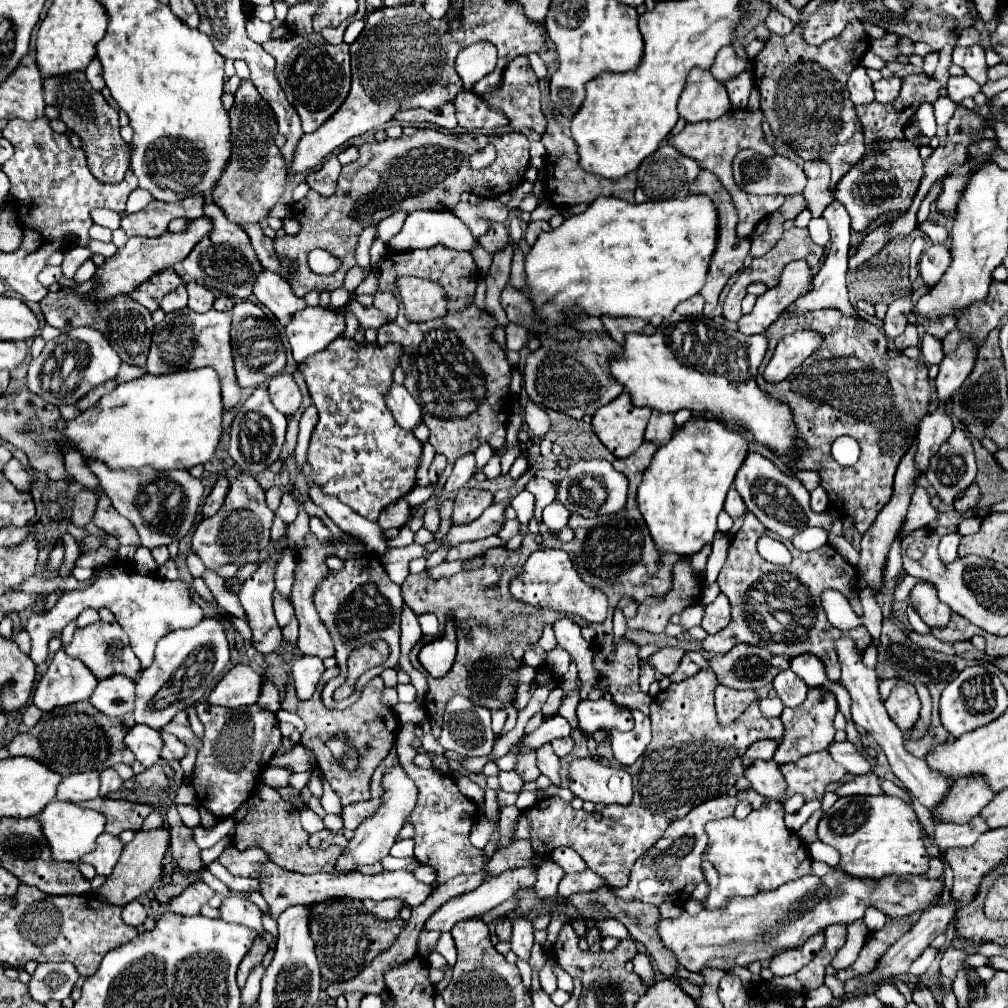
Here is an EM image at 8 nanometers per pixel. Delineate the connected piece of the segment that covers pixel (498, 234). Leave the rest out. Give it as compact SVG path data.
M493 224L493 226L489 228L489 232L479 238L479 242L481 242L483 248L485 248L487 252L491 252L491 254L497 252L497 250L501 250L501 248L509 242L509 234L507 234L505 224Z

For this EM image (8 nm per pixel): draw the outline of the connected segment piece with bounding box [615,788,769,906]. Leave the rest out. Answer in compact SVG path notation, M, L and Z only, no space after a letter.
M741 790L735 796L723 794L719 798L711 798L699 806L695 806L685 818L671 822L671 826L667 828L667 832L653 844L653 848L647 850L647 854L643 854L639 860L635 860L633 868L631 868L631 876L629 876L629 884L623 888L615 888L617 896L623 896L623 900L641 900L647 904L655 904L659 906L665 900L671 902L685 902L693 888L703 880L703 872L701 872L701 860L703 860L703 850L707 844L707 834L705 834L705 824L709 820L717 820L717 818L727 818L733 814L735 806L739 800L751 800L753 810L759 810L769 798L757 794L755 790Z

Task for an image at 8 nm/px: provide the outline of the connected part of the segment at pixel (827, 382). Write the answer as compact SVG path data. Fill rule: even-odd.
M833 308L813 310L795 318L779 318L767 328L767 338L769 342L777 342L795 330L821 332L825 342L783 382L769 384L759 374L757 384L773 398L791 406L799 438L809 446L797 460L797 466L821 472L821 486L831 498L831 508L853 518L857 532L863 534L875 522L887 500L891 500L897 464L915 440L919 422L929 410L931 386L927 364L923 358L911 360L903 354L887 360L887 340L875 324L843 316ZM843 434L853 436L861 446L859 462L849 468L829 458L833 440Z

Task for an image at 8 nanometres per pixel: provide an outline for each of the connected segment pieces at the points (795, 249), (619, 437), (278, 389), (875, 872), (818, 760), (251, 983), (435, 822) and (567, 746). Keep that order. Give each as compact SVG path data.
M791 228L791 230L783 232L783 236L777 240L777 244L775 244L767 254L755 258L749 268L743 268L743 270L737 274L737 278L735 278L733 286L729 288L729 294L727 294L725 302L723 302L723 318L725 318L725 320L731 320L731 322L737 322L737 320L741 318L739 304L741 304L741 300L745 298L745 288L747 288L751 282L763 282L765 286L771 288L771 286L777 284L783 266L787 266L789 262L793 262L793 260L807 260L809 266L815 268L815 266L819 264L821 256L823 256L823 248L811 242L811 238L809 238L809 234L807 234L805 228Z
M623 392L613 402L595 412L591 426L613 456L625 458L643 444L649 414L649 408L637 408L631 404L631 394Z
M279 374L275 376L269 386L269 396L271 396L271 402L275 404L275 408L285 414L285 416L293 416L299 406L301 406L301 392L293 380L291 374Z
M843 796L839 798L817 826L821 842L839 850L839 868L855 878L883 878L891 874L923 874L929 852L921 838L921 824L913 808L901 798L879 796Z
M827 750L807 754L797 762L781 764L779 768L787 782L783 800L791 798L793 794L801 794L807 802L813 798L823 798L825 788L831 782L843 780L849 774L845 768L839 768L835 760L831 760L831 754Z
M259 964L259 966L255 966L255 970L249 974L247 984L245 984L245 988L241 990L241 1002L243 1002L243 1006L251 1006L251 1004L257 1000L263 972L265 972L265 970L263 970L263 966Z
M401 724L399 734L397 734L397 752L399 752L401 766L407 770L407 774L413 778L413 782L419 788L417 806L409 816L409 822L415 828L415 838L413 838L415 858L419 864L427 864L435 868L437 882L443 884L457 874L479 872L485 864L483 862L485 852L475 848L469 842L469 830L475 824L473 818L477 818L477 804L459 792L451 776L443 776L441 772L435 772L433 768L425 770L413 764L413 758L417 754L415 746L411 744L415 740L415 728L417 724Z
M567 736L567 738L559 738L559 740L553 740L551 742L551 746L553 746L553 750L555 750L555 754L559 756L559 758L565 758L571 750L573 750L573 738L571 736Z

